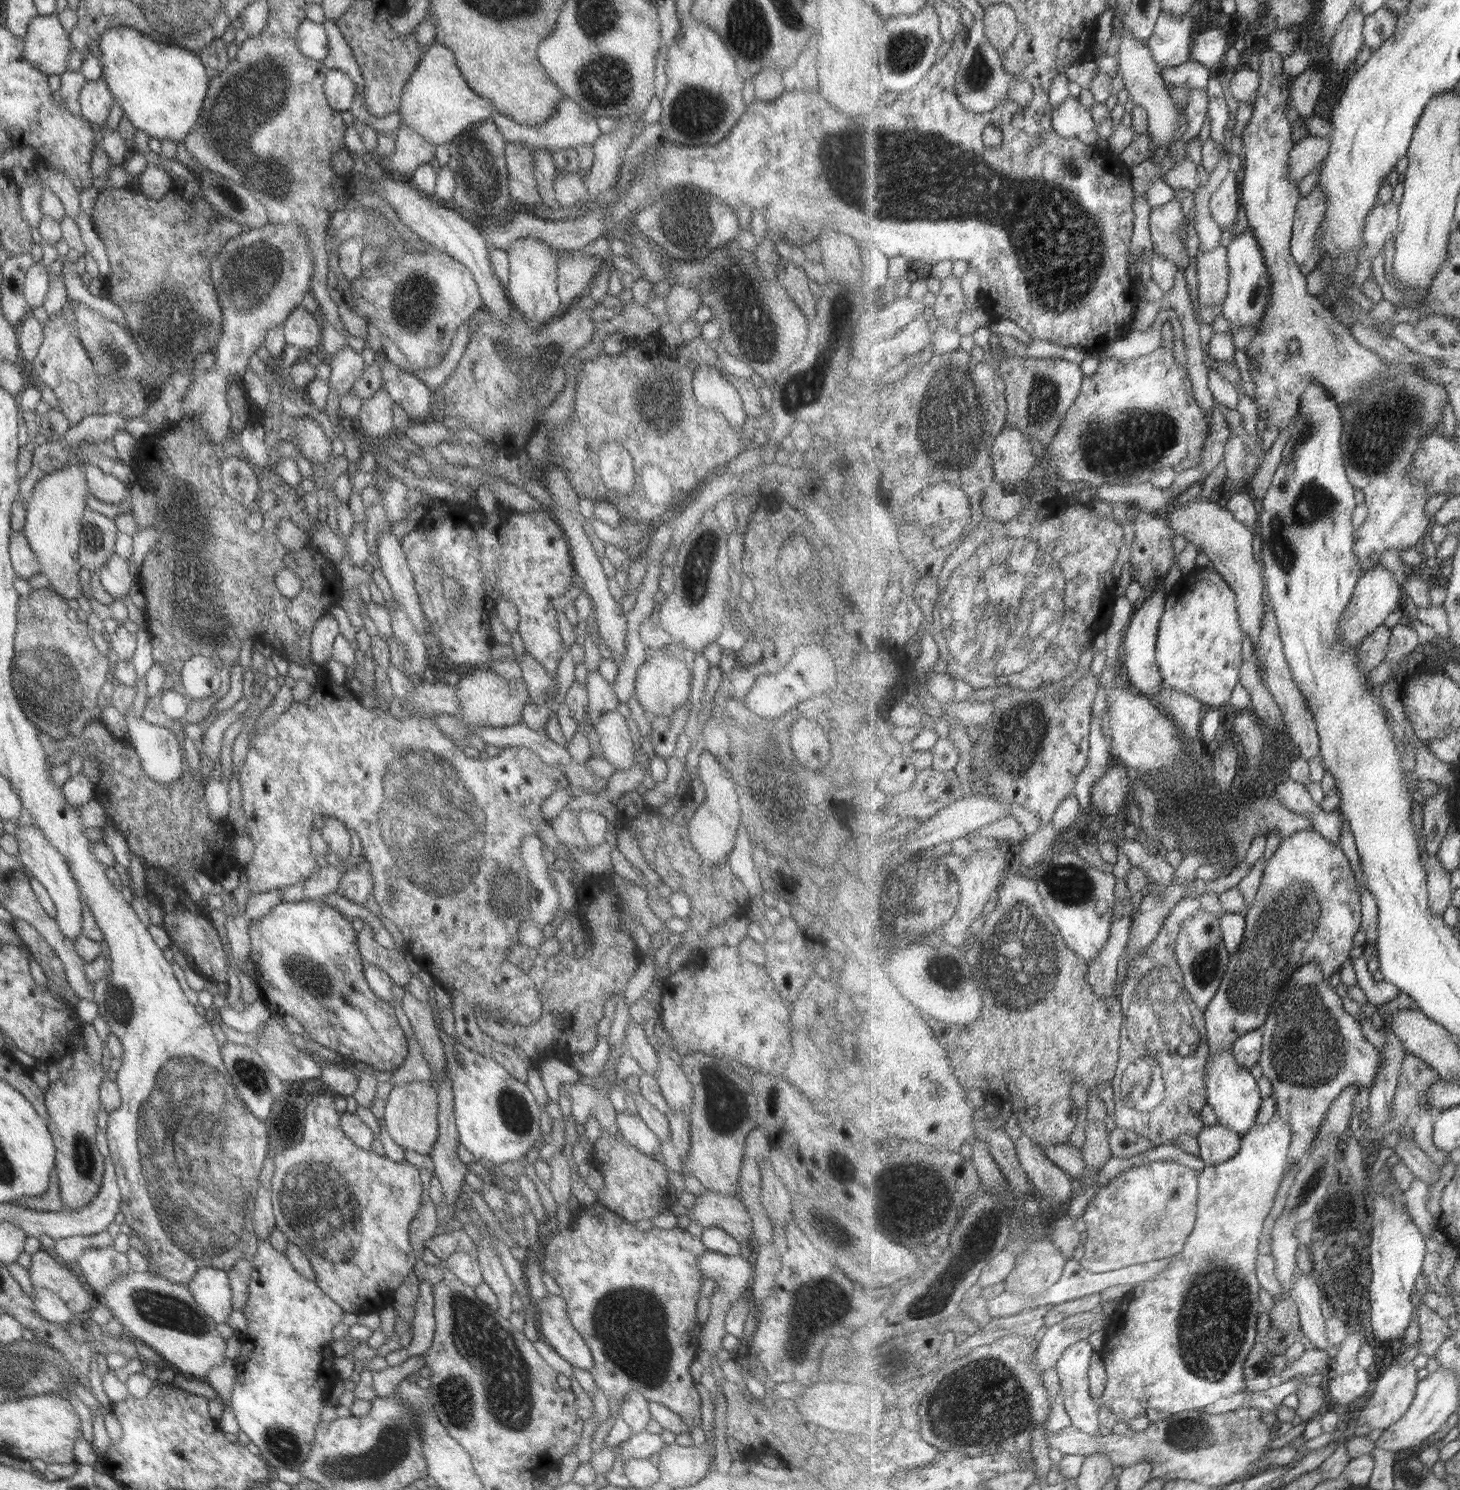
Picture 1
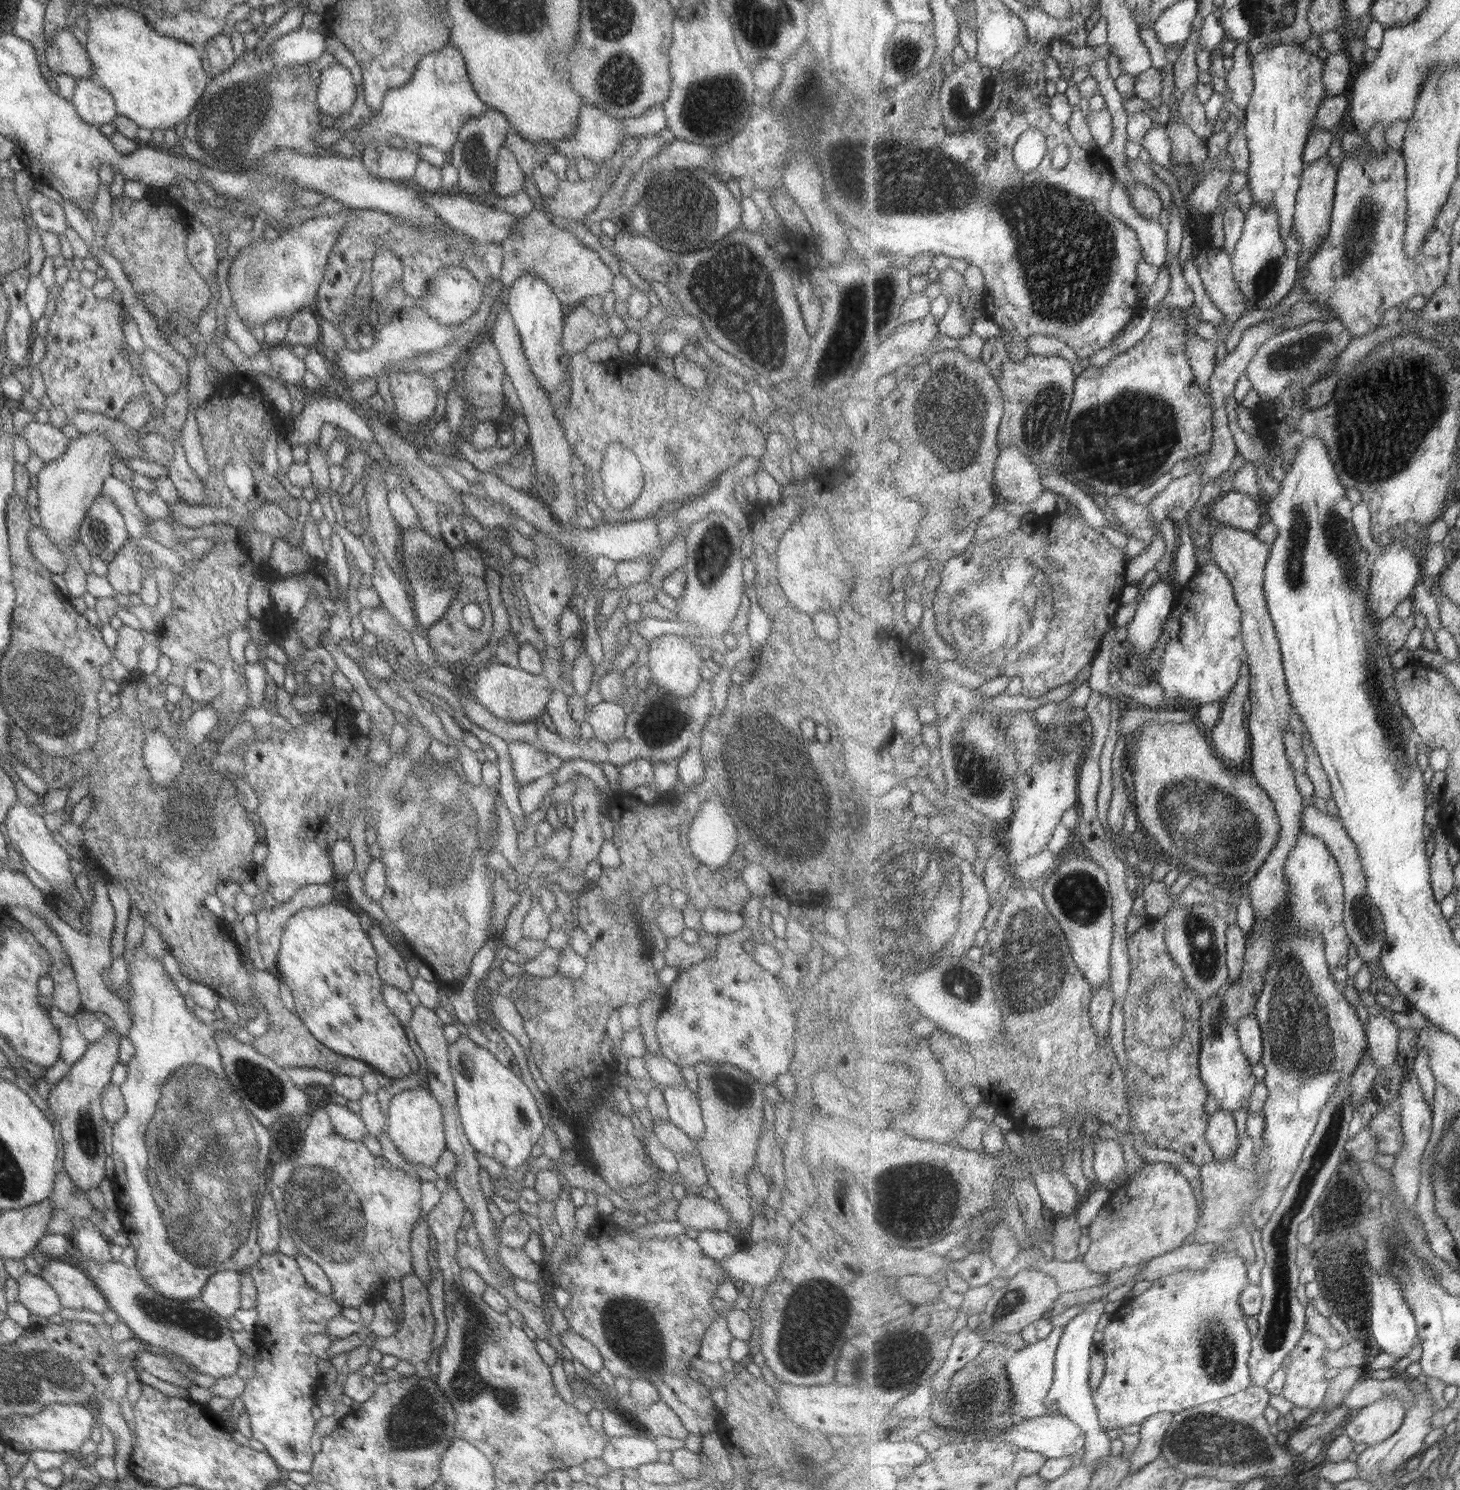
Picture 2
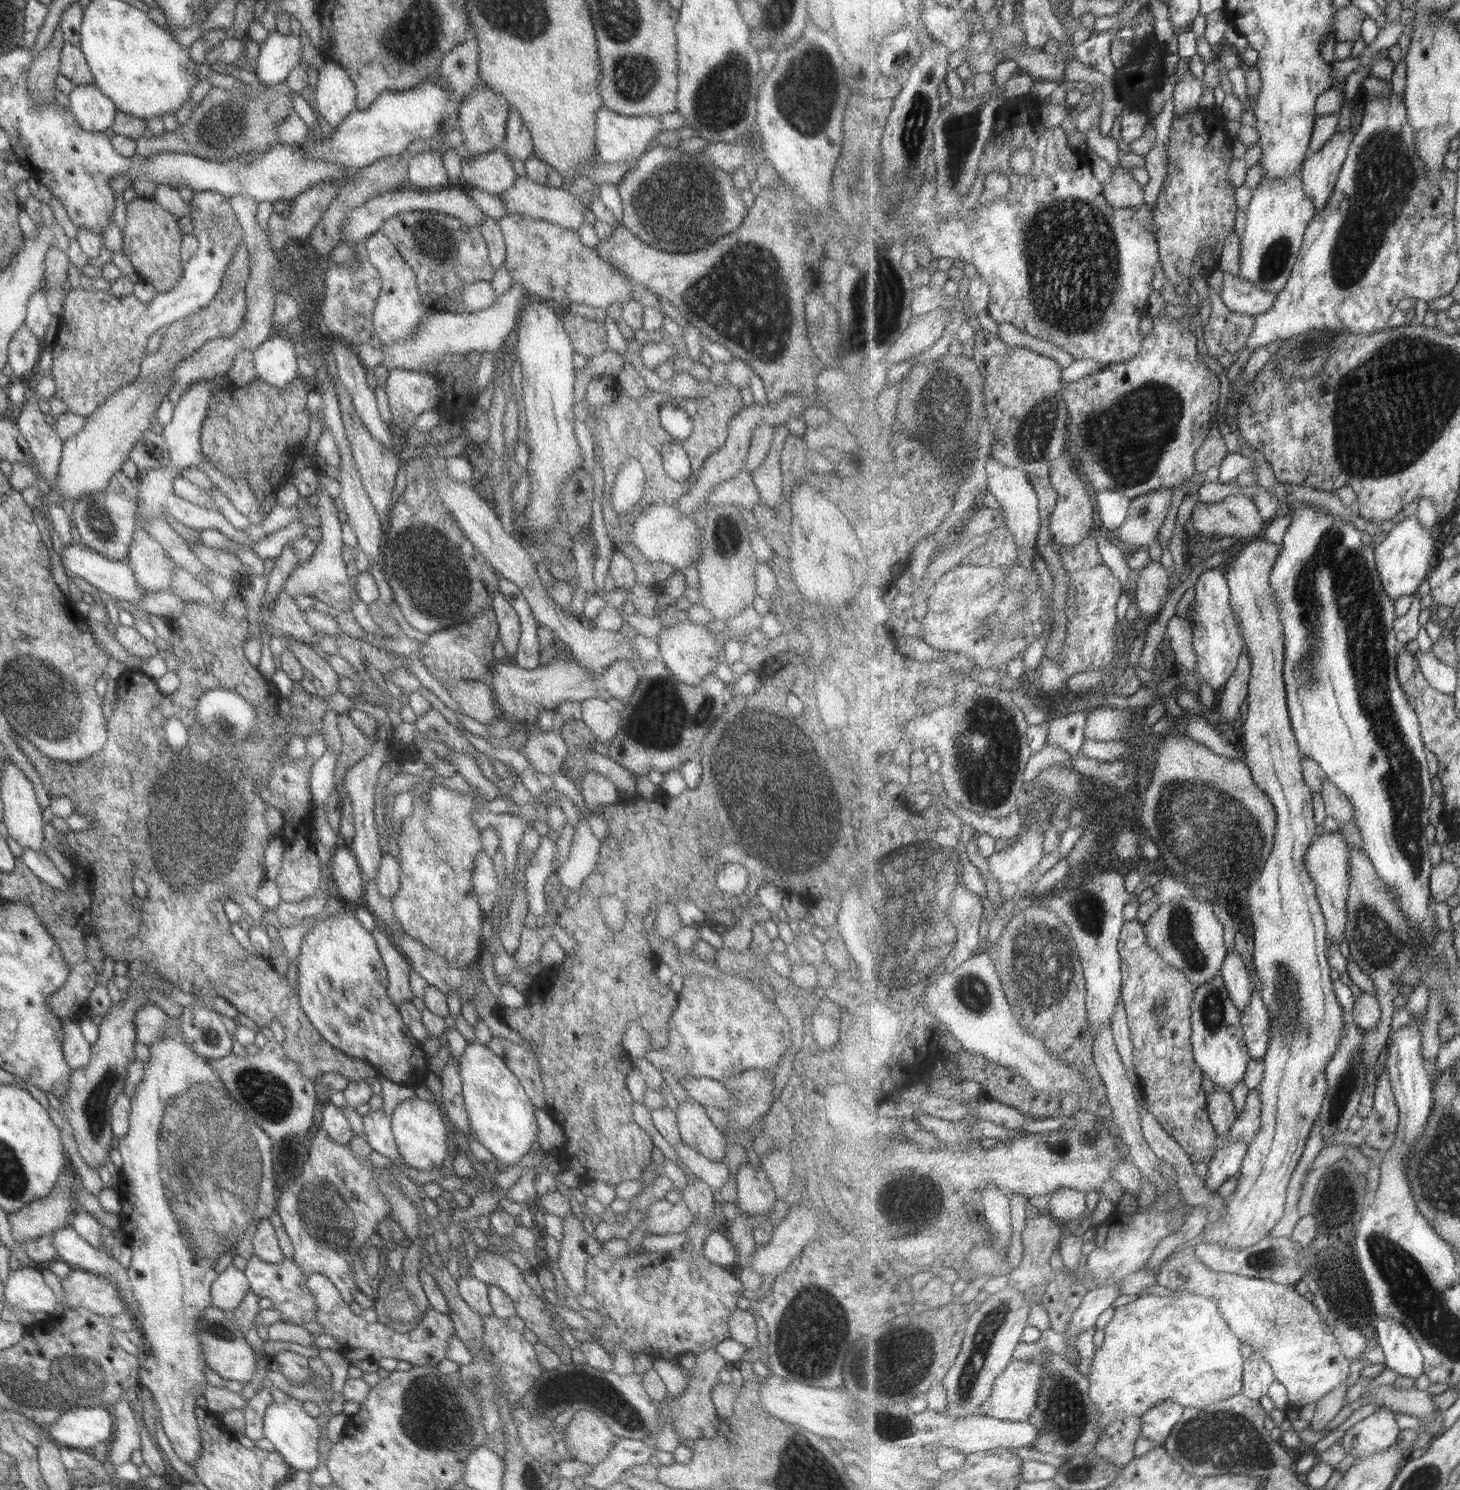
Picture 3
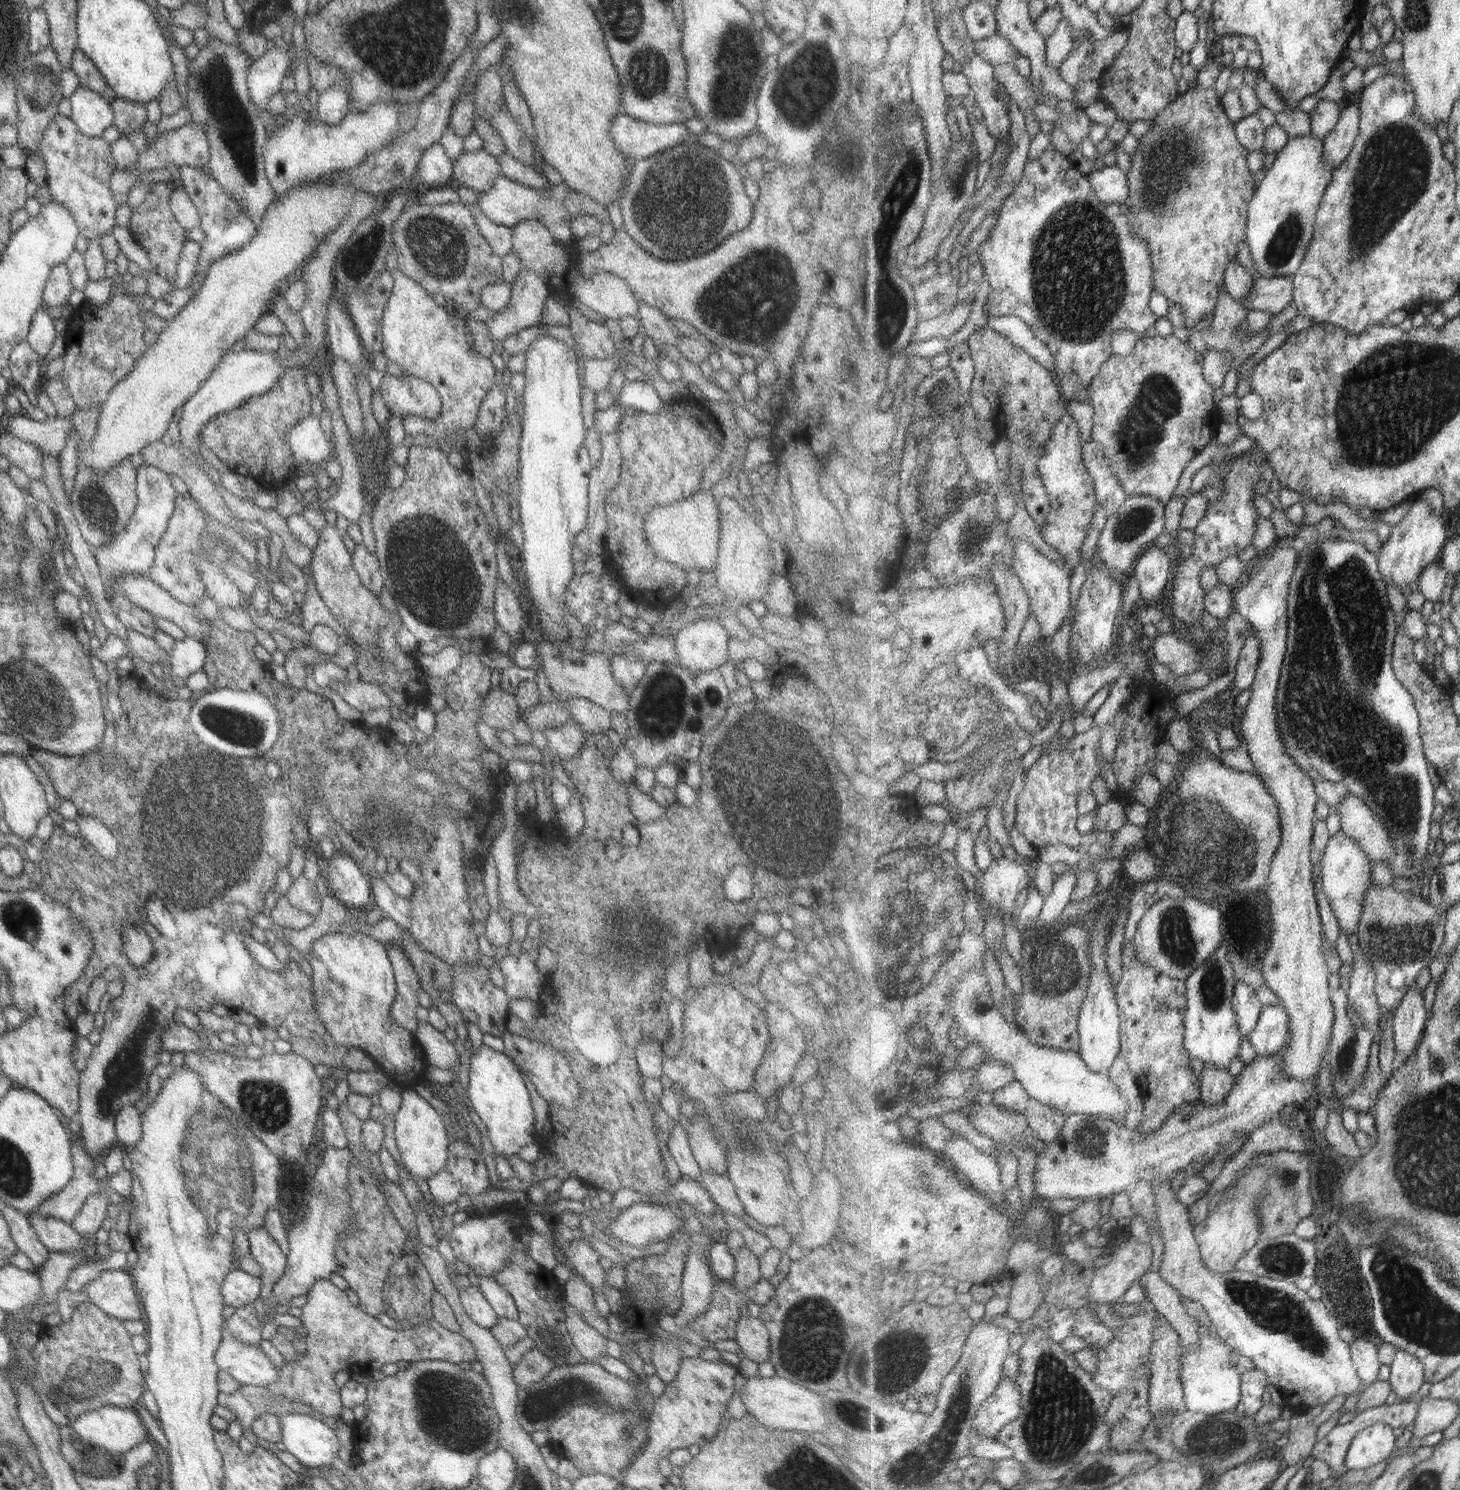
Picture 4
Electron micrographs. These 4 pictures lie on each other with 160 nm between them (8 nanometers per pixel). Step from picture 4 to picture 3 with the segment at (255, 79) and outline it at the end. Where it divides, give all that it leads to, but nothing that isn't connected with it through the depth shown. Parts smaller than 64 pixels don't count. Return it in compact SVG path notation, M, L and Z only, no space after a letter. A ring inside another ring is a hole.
M275 30L268 33L266 39L259 44L259 54L255 60L255 77L261 85L273 86L283 83L289 72L301 63L301 44L299 37L293 34L279 34Z

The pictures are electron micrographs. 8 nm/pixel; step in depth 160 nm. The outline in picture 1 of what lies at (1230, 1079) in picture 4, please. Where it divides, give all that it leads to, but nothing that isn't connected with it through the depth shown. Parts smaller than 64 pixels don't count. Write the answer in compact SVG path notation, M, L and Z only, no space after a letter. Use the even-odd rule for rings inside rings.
M1221 1122L1202 1128L1198 1134L1200 1158L1207 1164L1214 1165L1230 1158L1235 1158L1242 1145L1242 1137Z

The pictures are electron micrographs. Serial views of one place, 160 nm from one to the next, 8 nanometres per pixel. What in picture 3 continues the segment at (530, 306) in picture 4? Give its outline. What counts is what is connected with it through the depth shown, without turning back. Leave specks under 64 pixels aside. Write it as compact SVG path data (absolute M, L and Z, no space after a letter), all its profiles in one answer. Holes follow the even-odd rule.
M511 283L511 286L496 296L491 306L480 311L455 314L449 311L430 311L424 322L420 322L418 330L410 338L396 340L393 344L381 345L383 353L381 365L387 371L403 369L421 372L427 363L436 363L442 354L465 355L470 352L495 352L505 347L507 334L516 330L520 312L524 304L528 303L530 292L520 284Z

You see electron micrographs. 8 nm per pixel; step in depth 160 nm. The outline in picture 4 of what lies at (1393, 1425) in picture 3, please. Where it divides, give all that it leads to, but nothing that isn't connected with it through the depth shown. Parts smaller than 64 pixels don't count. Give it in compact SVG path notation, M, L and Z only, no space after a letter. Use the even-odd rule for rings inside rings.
M1377 1423L1363 1430L1348 1450L1346 1465L1353 1472L1363 1472L1389 1458L1397 1444L1395 1430L1389 1424Z

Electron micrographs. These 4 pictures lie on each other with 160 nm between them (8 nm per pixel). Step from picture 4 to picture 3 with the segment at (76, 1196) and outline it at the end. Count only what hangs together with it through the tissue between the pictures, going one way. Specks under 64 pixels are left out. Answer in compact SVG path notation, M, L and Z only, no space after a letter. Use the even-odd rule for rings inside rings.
M68 1162L64 1163L65 1172L55 1182L49 1194L43 1198L28 1202L17 1212L7 1213L10 1233L16 1246L21 1246L23 1241L43 1235L51 1235L58 1228L67 1225L71 1214L74 1212L74 1200L72 1199L72 1186L78 1181L78 1176L70 1169Z

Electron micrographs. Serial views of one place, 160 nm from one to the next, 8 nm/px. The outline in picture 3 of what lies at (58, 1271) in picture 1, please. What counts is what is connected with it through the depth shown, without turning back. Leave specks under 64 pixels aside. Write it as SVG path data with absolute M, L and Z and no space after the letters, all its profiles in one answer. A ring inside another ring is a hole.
M73 1268L60 1283L69 1309L81 1307L108 1319L127 1311L126 1304L108 1278Z

